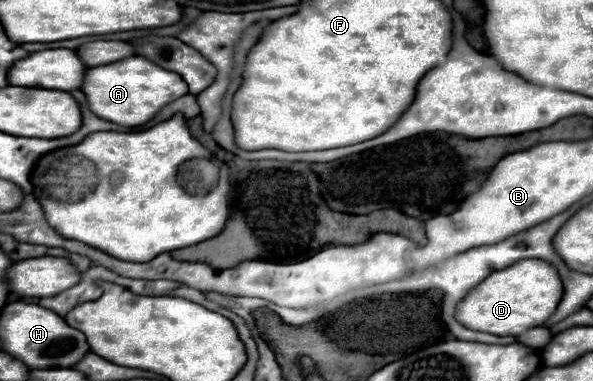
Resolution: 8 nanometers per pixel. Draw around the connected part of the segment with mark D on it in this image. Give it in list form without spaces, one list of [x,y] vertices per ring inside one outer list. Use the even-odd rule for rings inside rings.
[[[520,260],[510,268],[492,272],[480,286],[472,288],[472,292],[458,302],[454,318],[470,330],[490,332],[496,336],[518,336],[520,332],[548,320],[560,298],[562,282],[550,264],[544,264],[542,260]]]

